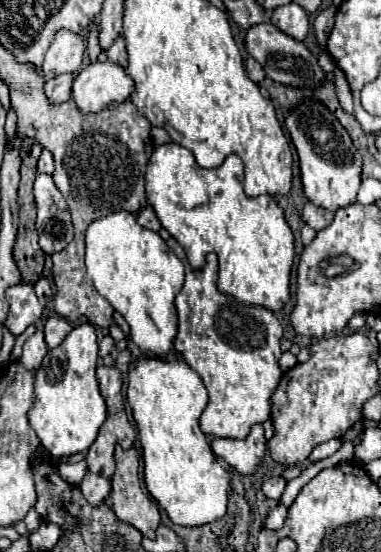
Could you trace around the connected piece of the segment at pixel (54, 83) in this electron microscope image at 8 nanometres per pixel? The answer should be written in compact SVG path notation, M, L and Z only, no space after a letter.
M64 73L64 75L58 75L50 81L46 81L46 97L50 103L64 103L72 97L72 83L74 83L74 77L72 73Z

